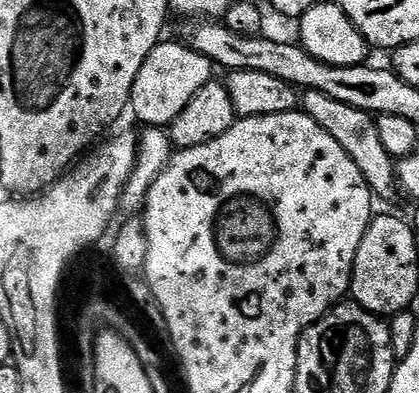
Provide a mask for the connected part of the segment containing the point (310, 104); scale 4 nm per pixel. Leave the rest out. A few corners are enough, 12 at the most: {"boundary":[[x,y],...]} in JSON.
{"boundary":[[316,91],[300,107],[356,161],[371,195],[400,195],[375,116]]}

